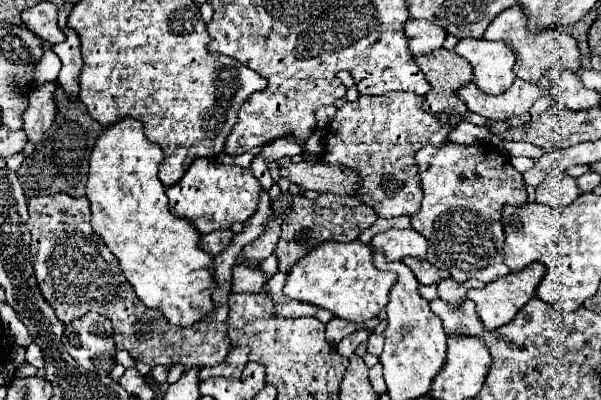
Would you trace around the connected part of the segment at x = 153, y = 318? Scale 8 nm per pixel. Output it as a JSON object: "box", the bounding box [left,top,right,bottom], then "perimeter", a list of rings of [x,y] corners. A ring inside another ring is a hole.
{"box":[26,191,272,371],"perimeter":[[[62,191],[44,197],[30,197],[28,213],[30,217],[26,227],[32,235],[30,253],[34,275],[40,293],[52,305],[62,323],[70,323],[88,311],[96,311],[98,315],[104,315],[112,321],[116,347],[126,349],[136,361],[148,363],[150,367],[180,363],[188,371],[192,367],[212,367],[224,361],[232,347],[226,335],[226,297],[232,289],[232,267],[236,265],[242,247],[264,233],[266,223],[272,217],[268,195],[260,197],[258,211],[246,221],[244,231],[234,235],[230,245],[214,257],[216,289],[212,291],[212,301],[216,307],[208,313],[206,319],[194,323],[192,327],[174,327],[156,309],[150,309],[150,315],[144,315],[146,307],[138,301],[134,289],[126,283],[118,259],[90,227],[90,205],[86,197],[72,197]]]}

